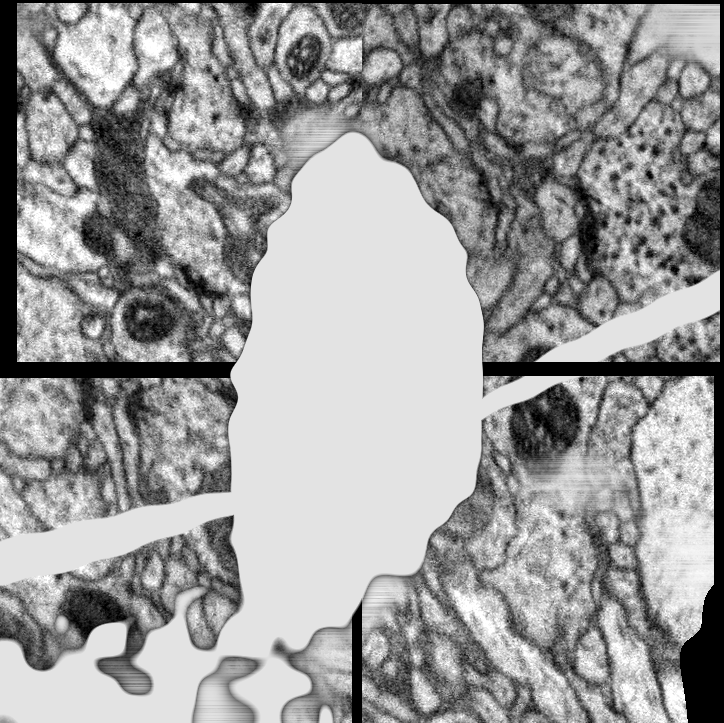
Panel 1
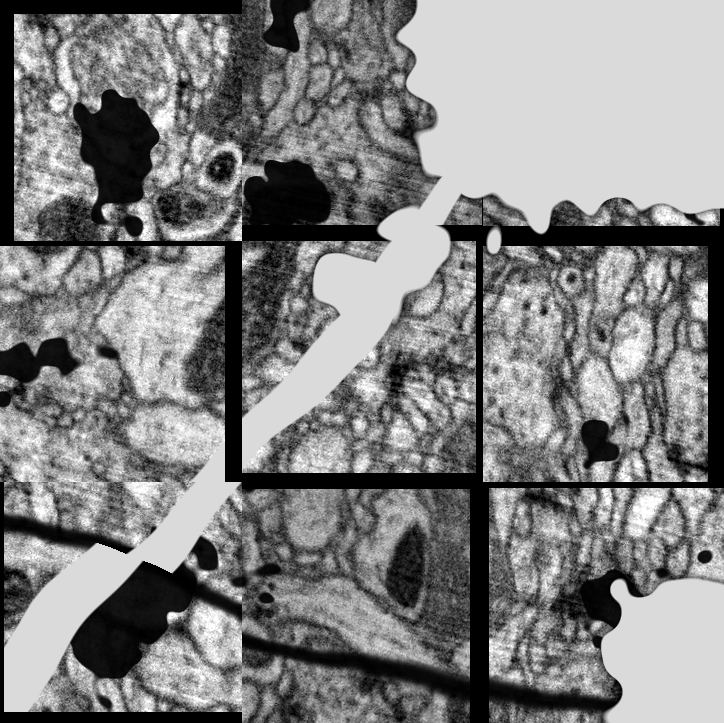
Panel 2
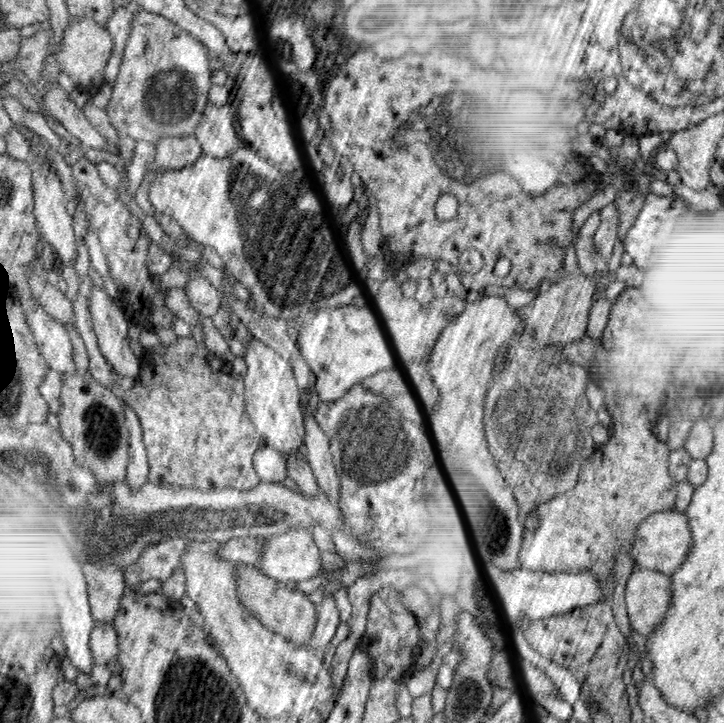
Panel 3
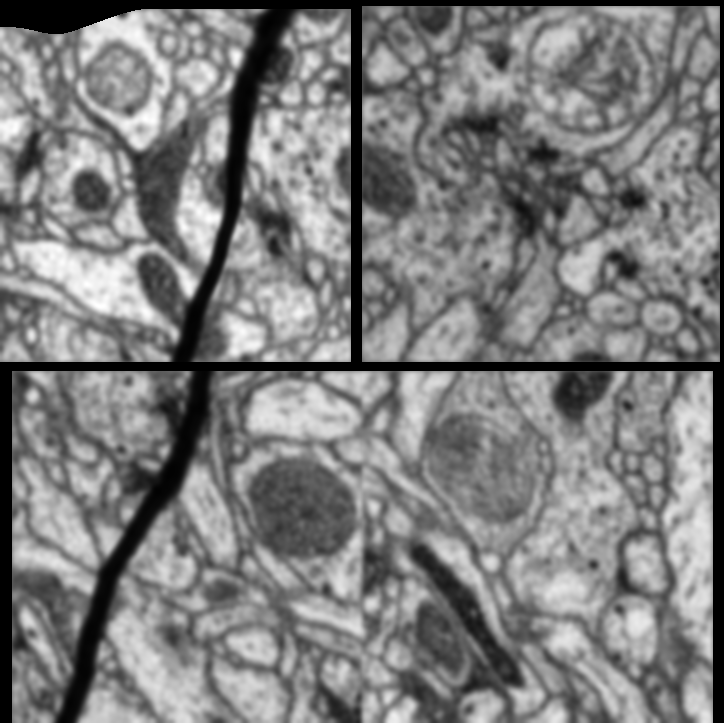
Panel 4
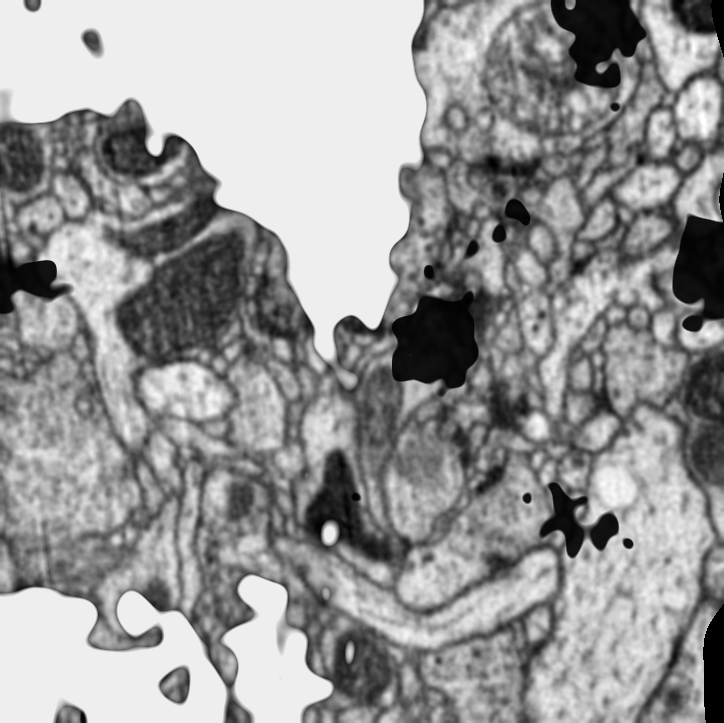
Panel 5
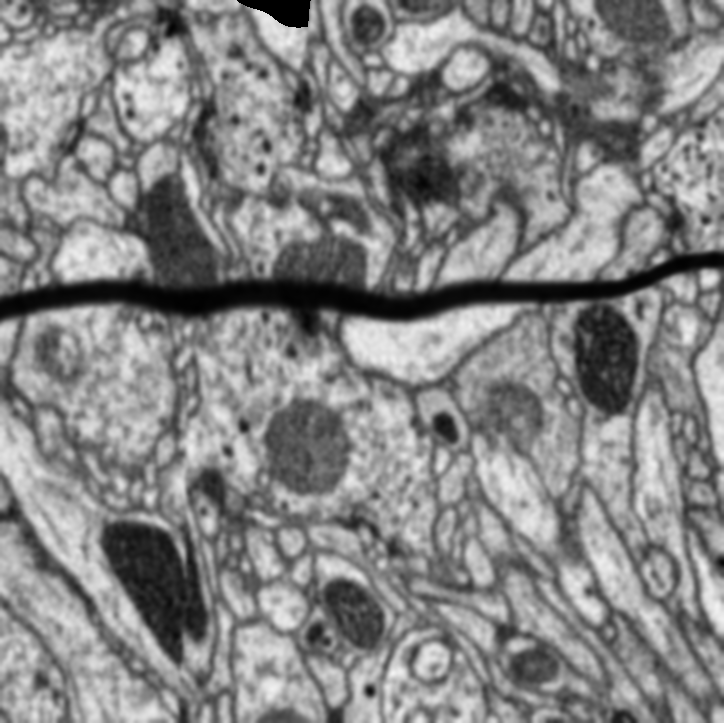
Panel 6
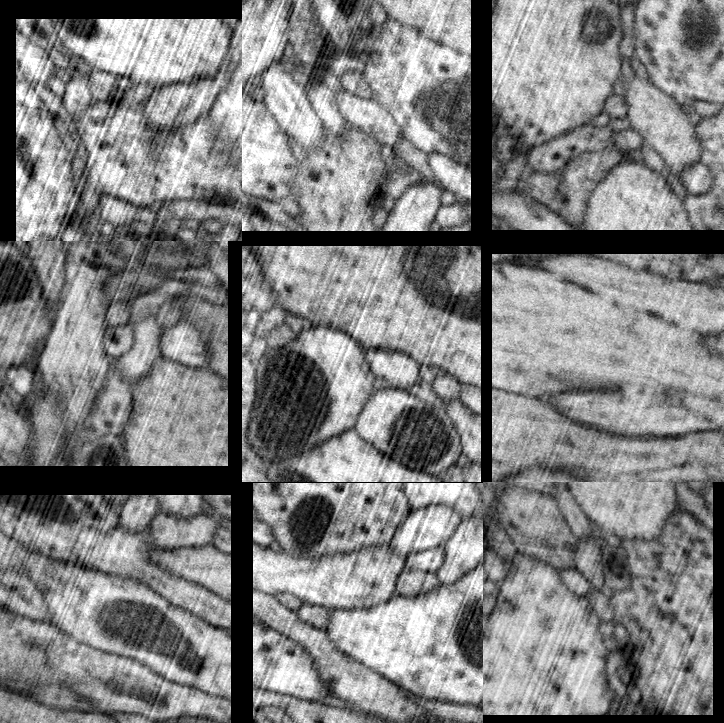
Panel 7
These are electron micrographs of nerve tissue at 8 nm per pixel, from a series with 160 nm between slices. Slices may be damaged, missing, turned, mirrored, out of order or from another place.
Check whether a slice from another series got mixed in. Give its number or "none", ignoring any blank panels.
7

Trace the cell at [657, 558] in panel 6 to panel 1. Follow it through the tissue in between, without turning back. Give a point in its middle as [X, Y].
[590, 658]

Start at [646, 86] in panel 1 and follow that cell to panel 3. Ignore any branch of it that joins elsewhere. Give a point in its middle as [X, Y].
[696, 147]

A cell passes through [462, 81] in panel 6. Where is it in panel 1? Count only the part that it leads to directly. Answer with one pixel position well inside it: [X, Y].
[379, 66]

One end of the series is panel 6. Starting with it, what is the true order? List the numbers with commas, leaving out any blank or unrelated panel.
6, 1, 4, 3, 5, 2

